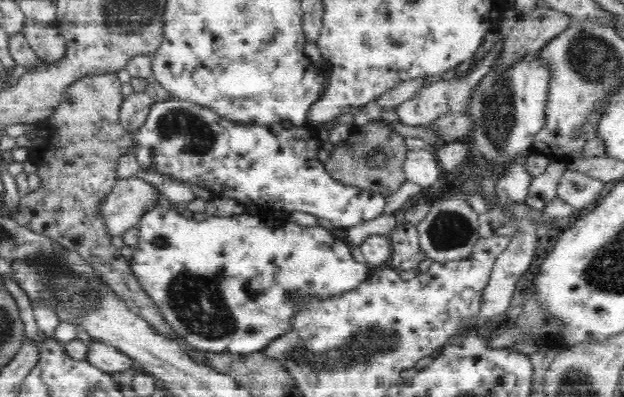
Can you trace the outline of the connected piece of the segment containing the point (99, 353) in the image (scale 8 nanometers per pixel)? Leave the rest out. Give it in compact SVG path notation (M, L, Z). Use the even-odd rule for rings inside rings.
M91 340L88 345L88 354L85 358L92 366L99 368L102 372L114 374L124 372L128 368L136 367L134 360L130 359L112 346Z

